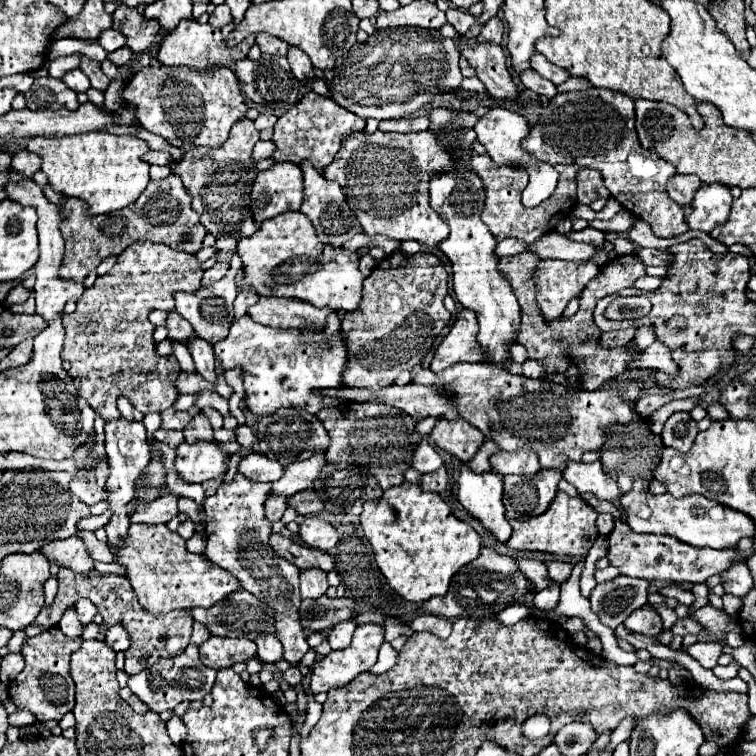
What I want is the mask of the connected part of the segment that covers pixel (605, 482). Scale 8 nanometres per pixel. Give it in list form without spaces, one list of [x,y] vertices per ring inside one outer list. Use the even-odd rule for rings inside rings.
[[[568,462],[568,468],[564,470],[564,478],[570,484],[574,484],[580,494],[590,492],[608,502],[620,502],[622,498],[622,490],[608,474],[604,474],[600,462],[592,462],[592,464]]]

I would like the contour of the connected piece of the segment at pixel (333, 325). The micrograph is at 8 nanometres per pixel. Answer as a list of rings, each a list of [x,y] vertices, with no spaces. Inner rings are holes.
[[[246,314],[232,322],[230,334],[222,342],[214,344],[214,354],[220,358],[224,372],[238,366],[242,368],[242,382],[246,390],[244,402],[248,412],[256,416],[274,414],[278,408],[304,408],[316,414],[322,408],[348,404],[348,400],[320,394],[324,388],[342,388],[342,376],[346,372],[348,348],[340,330],[338,314],[330,314],[326,318],[326,328],[316,332],[268,328]]]

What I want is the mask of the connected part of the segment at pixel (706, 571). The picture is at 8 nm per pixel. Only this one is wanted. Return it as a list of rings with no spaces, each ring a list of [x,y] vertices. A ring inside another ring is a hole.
[[[624,520],[614,522],[614,530],[608,536],[608,554],[606,558],[614,564],[620,574],[646,578],[646,580],[662,580],[662,582],[706,582],[710,576],[724,572],[734,560],[742,560],[736,548],[730,550],[714,550],[714,548],[694,548],[674,540],[670,536],[658,534],[636,534]]]

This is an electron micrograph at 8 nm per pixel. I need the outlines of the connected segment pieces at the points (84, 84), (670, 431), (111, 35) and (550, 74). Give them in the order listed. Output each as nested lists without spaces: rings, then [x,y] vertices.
[[[80,68],[66,72],[66,76],[62,76],[62,82],[72,88],[74,92],[86,92],[90,88],[90,80],[86,78],[86,74],[82,74]]]
[[[674,412],[666,420],[666,426],[662,432],[662,442],[664,442],[664,446],[672,446],[680,452],[688,452],[692,448],[696,434],[698,434],[698,426],[690,418],[688,412]]]
[[[108,28],[106,32],[100,32],[98,42],[100,42],[100,46],[102,46],[106,52],[114,52],[114,50],[118,50],[118,48],[122,48],[122,46],[126,44],[126,38],[124,38],[120,32]]]
[[[537,51],[534,52],[534,56],[532,56],[532,68],[540,74],[540,76],[544,76],[546,80],[550,80],[552,84],[562,84],[562,82],[566,82],[568,78],[570,78],[570,74],[564,70],[564,68],[558,68],[556,64],[552,64],[552,62],[548,62],[542,54],[538,54]]]

